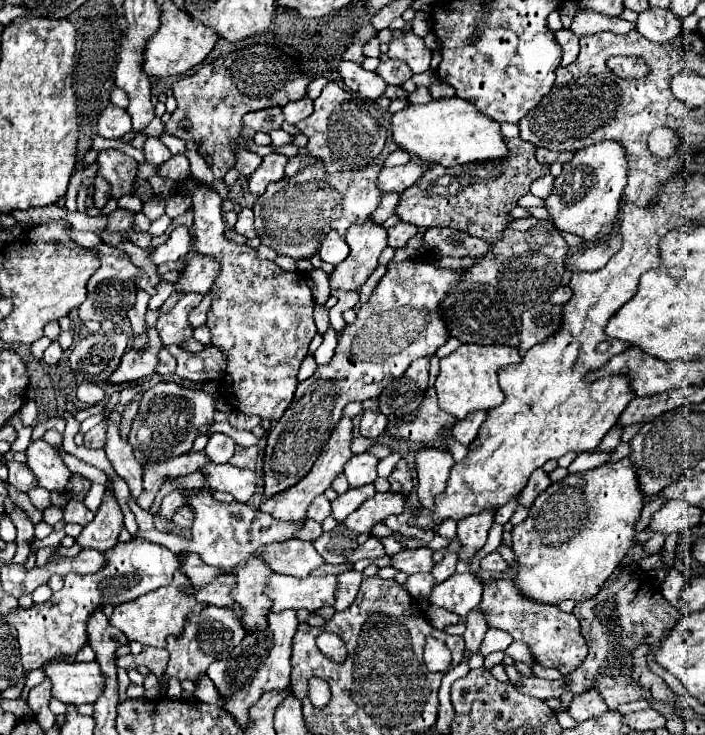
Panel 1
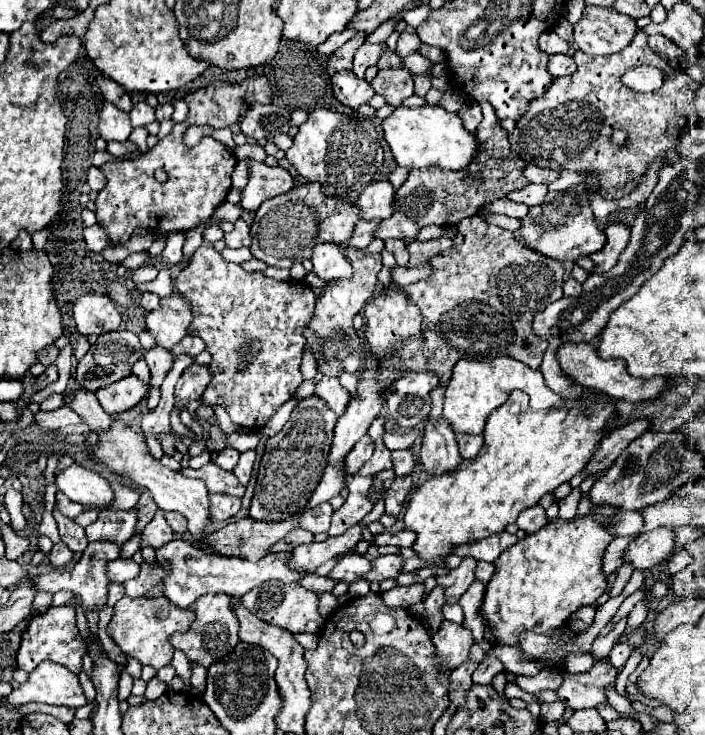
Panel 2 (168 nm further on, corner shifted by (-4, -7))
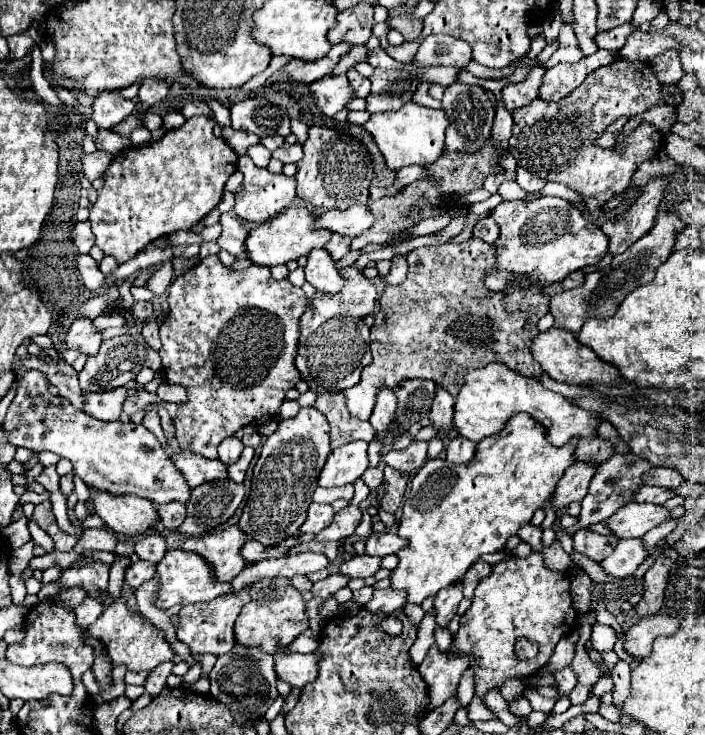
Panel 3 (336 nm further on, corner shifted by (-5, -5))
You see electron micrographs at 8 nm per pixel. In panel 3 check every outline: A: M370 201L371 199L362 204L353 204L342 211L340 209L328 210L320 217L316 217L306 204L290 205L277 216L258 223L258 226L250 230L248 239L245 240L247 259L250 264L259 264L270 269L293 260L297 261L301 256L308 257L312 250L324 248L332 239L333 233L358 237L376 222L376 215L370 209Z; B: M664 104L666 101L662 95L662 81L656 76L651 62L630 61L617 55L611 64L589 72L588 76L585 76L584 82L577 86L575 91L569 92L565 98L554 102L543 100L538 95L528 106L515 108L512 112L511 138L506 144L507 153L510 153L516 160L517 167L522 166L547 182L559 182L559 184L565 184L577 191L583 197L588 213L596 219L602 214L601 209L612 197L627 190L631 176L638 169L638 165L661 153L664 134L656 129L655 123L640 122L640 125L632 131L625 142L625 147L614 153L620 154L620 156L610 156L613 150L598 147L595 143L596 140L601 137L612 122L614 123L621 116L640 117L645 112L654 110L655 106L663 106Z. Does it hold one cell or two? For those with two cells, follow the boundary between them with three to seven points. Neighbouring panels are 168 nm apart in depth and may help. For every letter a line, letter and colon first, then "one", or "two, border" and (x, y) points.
A: two, border (318, 217), (314, 226), (316, 228), (323, 227), (332, 233)
B: one

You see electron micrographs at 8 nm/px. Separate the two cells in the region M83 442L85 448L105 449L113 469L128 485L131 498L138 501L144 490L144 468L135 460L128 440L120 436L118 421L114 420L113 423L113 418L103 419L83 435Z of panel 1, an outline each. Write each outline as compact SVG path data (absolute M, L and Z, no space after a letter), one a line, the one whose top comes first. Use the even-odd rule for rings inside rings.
M109 418L103 419L101 423L95 425L92 429L89 429L83 435L84 447L89 447L91 449L104 449L107 442L107 422Z
M110 418L107 426L107 442L104 447L107 459L120 479L123 479L128 485L131 498L138 501L144 490L144 468L135 460L128 440L124 440L120 436L118 421L114 420L113 423L113 418Z

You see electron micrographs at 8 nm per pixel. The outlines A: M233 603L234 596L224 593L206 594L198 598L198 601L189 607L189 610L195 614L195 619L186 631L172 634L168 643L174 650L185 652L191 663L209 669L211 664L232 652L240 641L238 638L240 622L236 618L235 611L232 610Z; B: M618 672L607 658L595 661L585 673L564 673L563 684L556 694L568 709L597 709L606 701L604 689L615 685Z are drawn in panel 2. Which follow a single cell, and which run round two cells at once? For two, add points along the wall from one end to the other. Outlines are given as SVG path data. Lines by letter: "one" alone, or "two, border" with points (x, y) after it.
A: one
B: one

